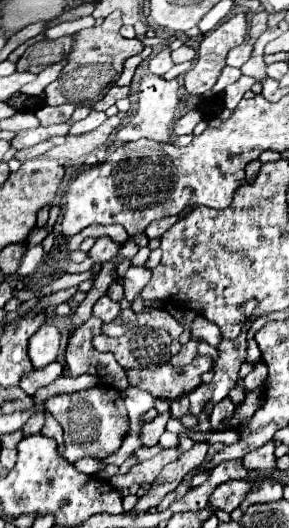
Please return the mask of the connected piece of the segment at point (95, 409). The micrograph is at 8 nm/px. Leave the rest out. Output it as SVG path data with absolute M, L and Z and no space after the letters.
M96 386L90 390L82 390L74 396L70 396L70 394L54 396L44 406L64 428L64 452L62 452L62 456L70 464L74 464L82 458L102 460L102 458L114 454L120 448L120 444L130 428L122 394L116 388Z

